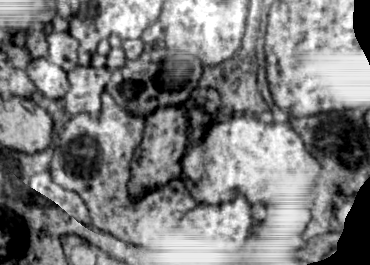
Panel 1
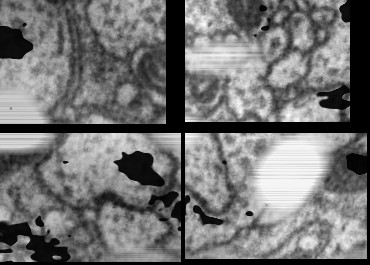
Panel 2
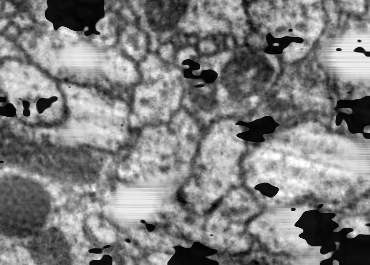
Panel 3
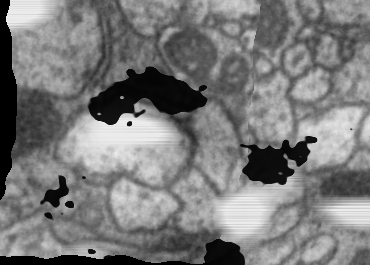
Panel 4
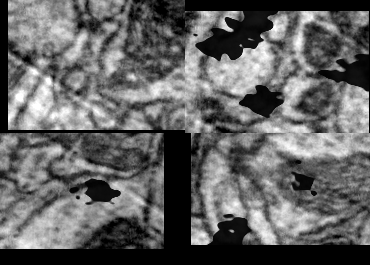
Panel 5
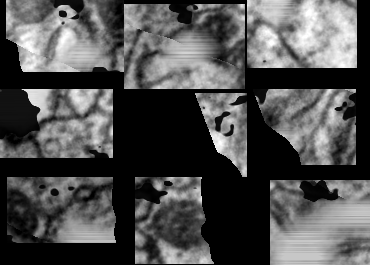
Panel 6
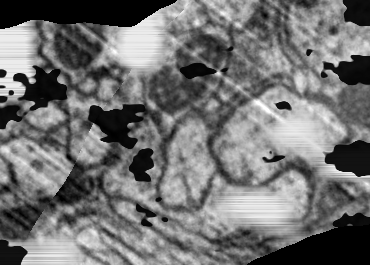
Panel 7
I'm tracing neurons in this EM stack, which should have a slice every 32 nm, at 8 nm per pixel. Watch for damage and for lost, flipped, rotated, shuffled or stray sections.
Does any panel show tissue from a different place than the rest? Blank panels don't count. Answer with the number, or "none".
5

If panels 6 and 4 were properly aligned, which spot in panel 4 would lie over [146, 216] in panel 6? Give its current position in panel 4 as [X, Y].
[283, 51]

